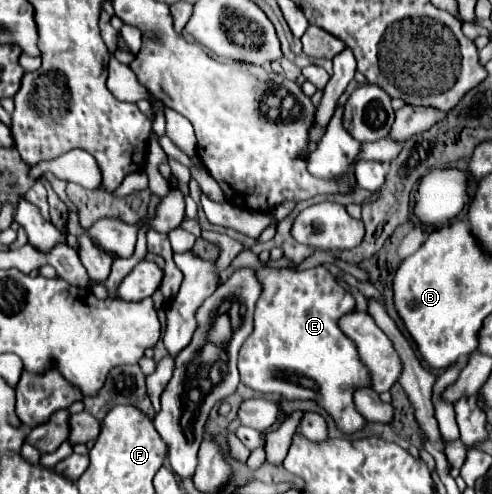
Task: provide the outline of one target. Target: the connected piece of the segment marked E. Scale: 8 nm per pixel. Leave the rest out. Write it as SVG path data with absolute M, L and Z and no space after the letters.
M264 266L256 270L256 278L262 286L262 294L256 302L258 308L254 312L254 332L240 348L240 382L258 392L282 394L282 398L286 400L316 402L334 418L334 424L342 434L354 434L362 430L366 426L366 420L354 406L354 392L358 388L370 388L372 376L358 356L356 344L338 326L338 320L342 316L356 312L354 296L348 290L344 290L338 284L336 276L332 276L324 266L308 270L296 270L294 266Z

